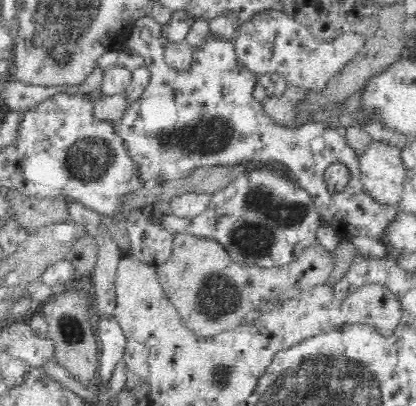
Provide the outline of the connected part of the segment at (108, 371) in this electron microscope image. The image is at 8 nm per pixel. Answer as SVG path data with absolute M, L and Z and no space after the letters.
M101 317L98 320L95 333L100 346L98 373L102 380L101 385L105 385L116 367L123 361L127 340L125 340L123 329L115 318Z

